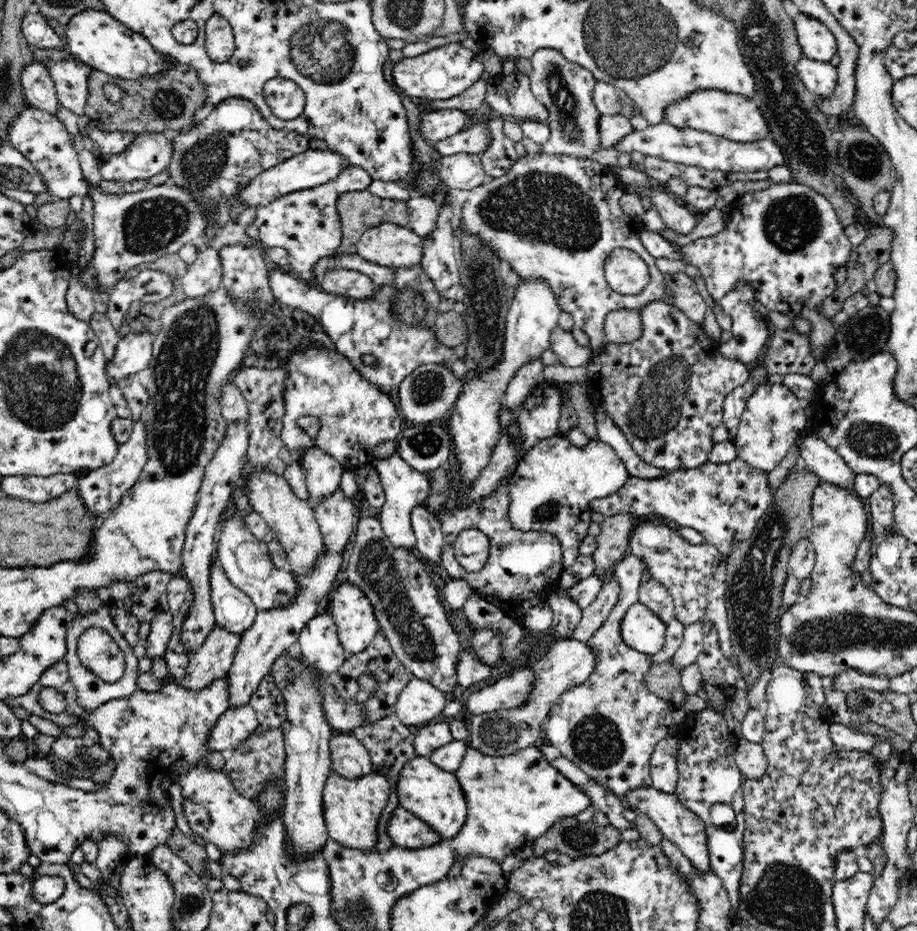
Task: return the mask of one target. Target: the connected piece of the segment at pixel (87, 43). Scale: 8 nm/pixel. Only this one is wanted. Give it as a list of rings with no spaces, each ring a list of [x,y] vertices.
[[[88,9],[74,15],[66,25],[64,39],[69,51],[82,62],[90,65],[96,71],[102,71],[111,77],[122,79],[141,79],[165,73],[172,68],[174,58],[162,54],[141,35],[105,10]]]

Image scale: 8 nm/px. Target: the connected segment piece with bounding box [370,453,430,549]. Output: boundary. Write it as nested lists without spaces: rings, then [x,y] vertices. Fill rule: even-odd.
[[[397,453],[385,459],[374,458],[370,464],[375,466],[385,492],[385,503],[381,506],[379,518],[381,527],[395,547],[412,549],[415,546],[416,537],[412,530],[411,512],[415,506],[423,506],[423,502],[428,498],[430,492],[428,473],[414,470]]]

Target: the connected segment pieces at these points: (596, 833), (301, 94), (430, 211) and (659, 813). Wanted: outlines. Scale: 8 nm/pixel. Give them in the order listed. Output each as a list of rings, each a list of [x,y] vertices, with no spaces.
[[[574,816],[562,818],[546,834],[532,840],[534,855],[558,852],[576,859],[582,856],[601,856],[622,842],[621,830],[604,828],[594,822],[579,822]]]
[[[274,78],[264,84],[264,99],[274,116],[292,120],[305,112],[305,92],[293,81]]]
[[[413,194],[407,201],[408,227],[417,235],[426,238],[436,228],[440,206],[432,197]]]
[[[650,785],[648,788],[636,788],[636,790],[628,792],[626,802],[639,814],[648,816],[656,824],[660,833],[664,835],[664,839],[670,839],[673,844],[676,844],[684,857],[690,860],[700,873],[705,873],[708,869],[711,869],[705,825],[694,812],[685,808],[678,801],[675,794],[660,792],[653,788],[653,785]]]

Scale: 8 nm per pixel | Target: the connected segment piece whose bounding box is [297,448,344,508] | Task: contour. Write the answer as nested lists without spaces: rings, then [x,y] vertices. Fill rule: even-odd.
[[[308,448],[297,459],[306,472],[306,487],[308,487],[308,499],[312,508],[315,504],[341,486],[343,466],[334,457],[329,456],[320,448]]]

